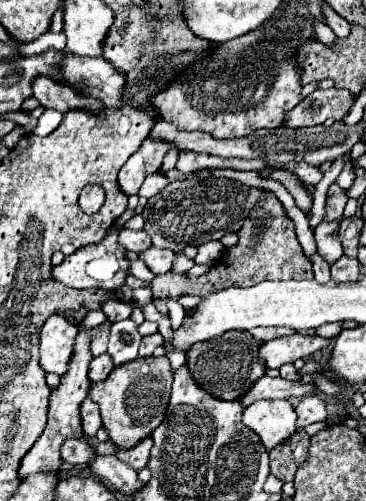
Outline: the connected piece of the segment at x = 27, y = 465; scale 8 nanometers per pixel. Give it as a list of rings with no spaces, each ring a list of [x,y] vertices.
[[[81,329],[77,333],[75,339],[75,347],[73,347],[73,357],[69,361],[69,369],[65,375],[61,375],[61,383],[57,385],[55,391],[51,391],[49,397],[49,419],[47,419],[47,427],[41,433],[41,437],[35,441],[35,445],[27,451],[27,455],[21,461],[21,477],[27,477],[31,473],[37,471],[45,471],[45,469],[59,469],[61,467],[61,455],[59,455],[59,447],[67,437],[81,437],[81,417],[79,417],[79,405],[81,401],[87,397],[89,391],[89,363],[93,359],[91,355],[91,331],[89,329]]]

